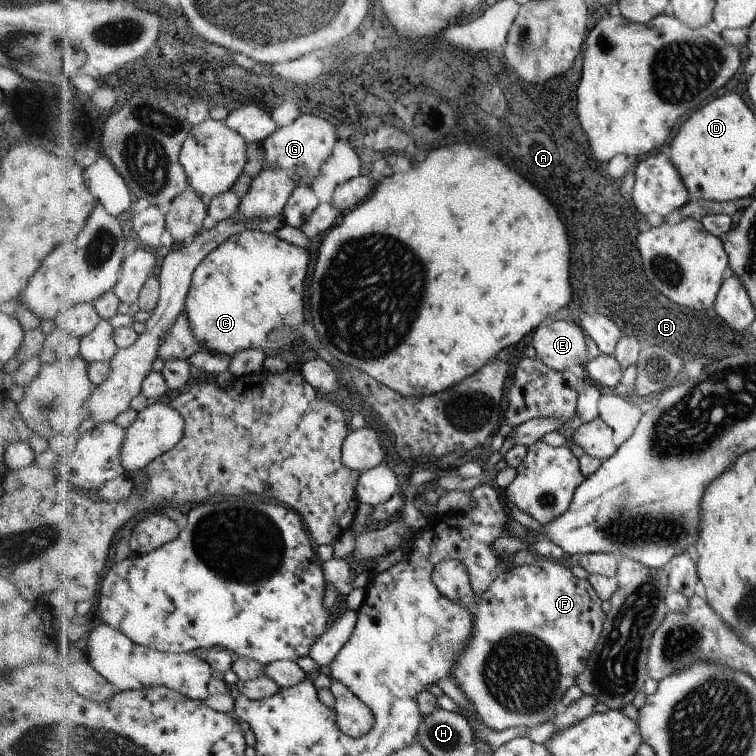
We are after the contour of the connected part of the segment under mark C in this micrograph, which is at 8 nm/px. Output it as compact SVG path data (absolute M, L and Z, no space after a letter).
M246 230L242 234L236 234L232 236L228 242L222 244L220 248L216 248L210 256L208 256L194 274L194 283L192 284L192 289L190 294L188 294L188 299L186 302L185 311L192 322L192 328L194 328L194 334L196 338L206 346L206 351L218 353L218 354L228 354L228 356L236 356L240 351L248 349L259 349L263 350L264 353L271 353L272 350L280 350L284 346L290 346L294 344L300 334L300 328L304 326L306 322L306 308L309 308L308 300L308 290L306 289L306 280L308 280L308 249L302 246L296 246L296 244L291 244L282 240L277 233L263 232L262 230Z

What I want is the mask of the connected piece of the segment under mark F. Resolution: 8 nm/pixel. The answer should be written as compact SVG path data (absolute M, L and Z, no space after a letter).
M536 558L534 564L522 563L512 567L510 570L503 572L495 581L490 582L488 590L482 594L482 596L476 596L471 585L469 584L468 570L466 570L466 564L460 562L460 560L447 559L446 561L440 562L436 570L434 571L434 580L436 586L439 587L440 594L444 594L448 600L464 606L470 610L470 614L477 618L474 621L474 630L472 630L472 640L470 640L470 646L466 648L466 652L462 652L460 656L460 662L456 662L456 668L452 670L449 679L454 680L460 690L466 694L466 698L472 702L474 710L478 712L478 717L486 724L488 728L493 731L500 732L509 728L515 728L518 726L526 726L528 729L542 725L546 723L546 720L552 720L554 718L554 706L562 700L564 692L567 692L579 674L582 674L584 668L586 668L587 660L592 654L592 650L596 646L600 633L602 632L602 624L606 619L606 614L602 610L602 599L599 594L596 594L595 588L591 586L588 580L580 580L572 574L569 565L561 561L553 561L548 558Z

